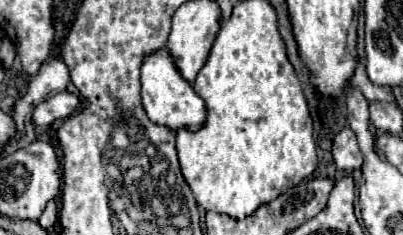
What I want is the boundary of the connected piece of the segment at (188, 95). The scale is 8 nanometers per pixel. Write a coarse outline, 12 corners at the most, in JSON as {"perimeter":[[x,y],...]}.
{"perimeter":[[165,48],[145,56],[141,90],[153,124],[197,132],[207,118]]}

